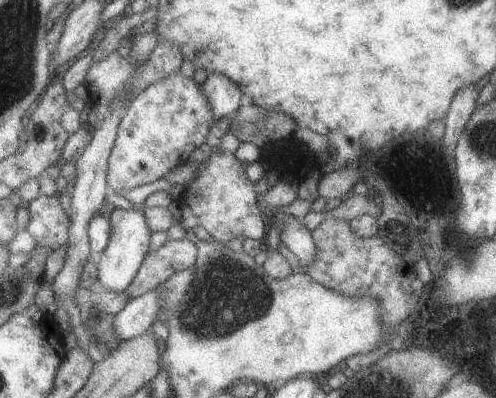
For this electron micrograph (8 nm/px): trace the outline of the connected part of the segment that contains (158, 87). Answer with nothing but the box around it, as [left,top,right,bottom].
[108,73,213,192]

